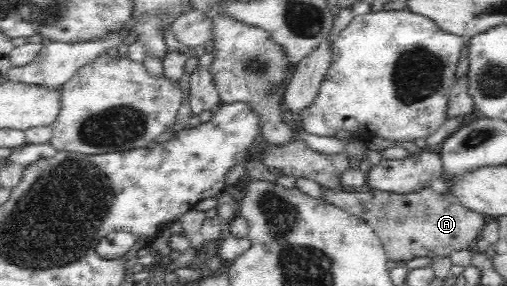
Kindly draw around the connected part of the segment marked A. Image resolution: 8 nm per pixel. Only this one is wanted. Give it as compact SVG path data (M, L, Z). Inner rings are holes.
M430 187L420 189L413 193L391 193L373 190L368 192L345 192L341 190L321 191L321 199L328 204L344 209L353 216L364 219L374 231L374 234L383 244L389 261L411 261L415 257L435 257L435 255L449 256L452 251L465 249L475 243L480 232L487 222L487 218L480 213L471 211L459 203L457 199L452 203L441 192L437 193Z

